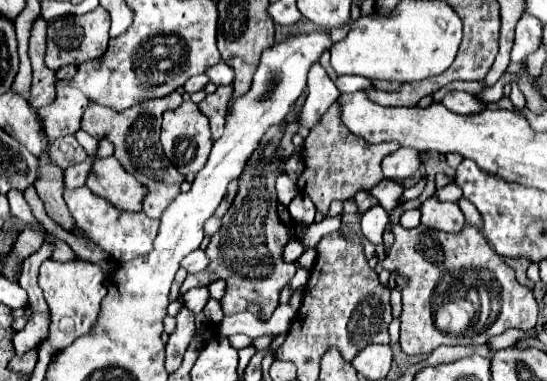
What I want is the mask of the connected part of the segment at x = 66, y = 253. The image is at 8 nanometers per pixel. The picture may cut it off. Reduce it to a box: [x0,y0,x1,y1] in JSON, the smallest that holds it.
[44,235,80,261]

